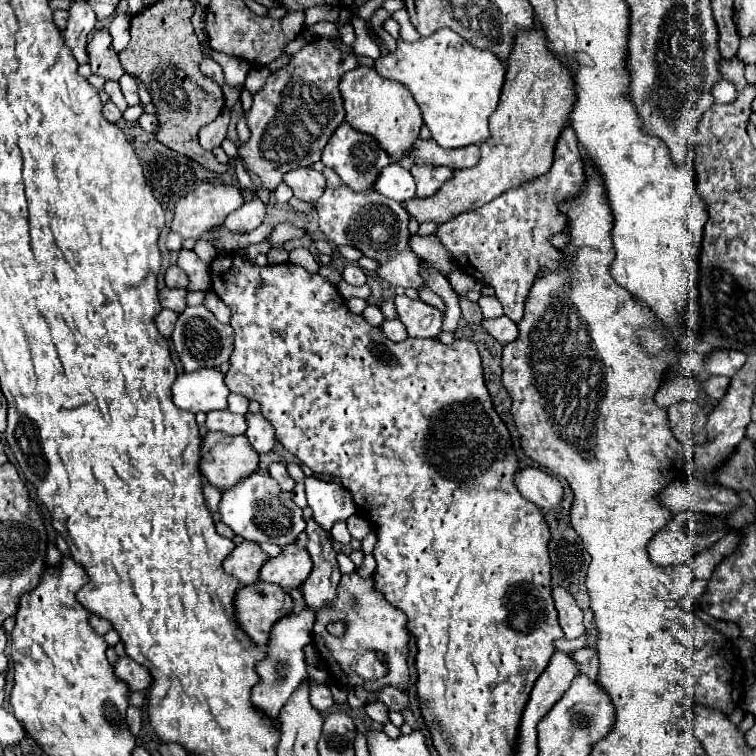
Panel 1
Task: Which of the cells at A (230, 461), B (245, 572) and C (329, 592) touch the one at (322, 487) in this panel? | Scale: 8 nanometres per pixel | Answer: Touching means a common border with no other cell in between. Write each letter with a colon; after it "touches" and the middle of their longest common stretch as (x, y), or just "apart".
A: apart
B: apart
C: touches (322, 529)

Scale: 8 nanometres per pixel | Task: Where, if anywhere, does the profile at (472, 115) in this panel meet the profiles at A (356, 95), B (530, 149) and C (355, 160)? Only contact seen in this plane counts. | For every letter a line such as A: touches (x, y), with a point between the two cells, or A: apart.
A: touches (406, 89)
B: touches (496, 106)
C: apart

